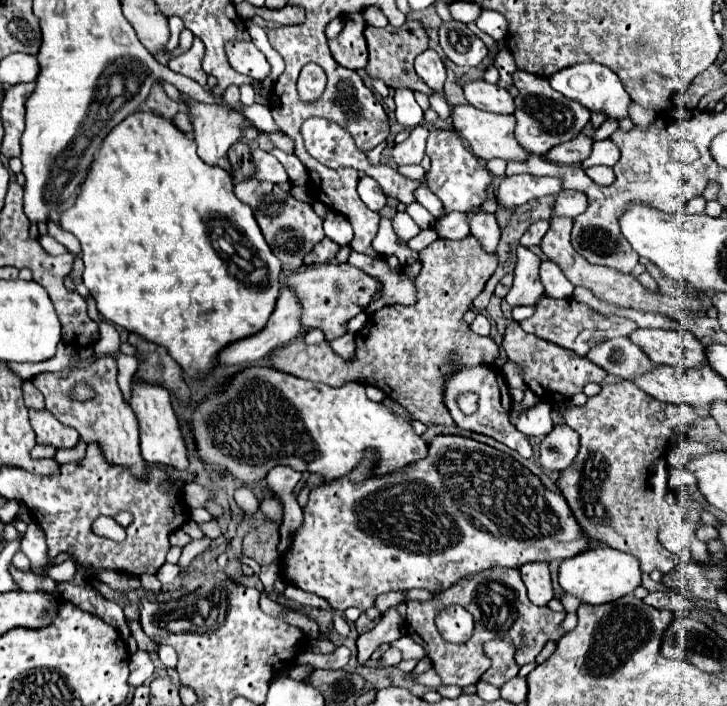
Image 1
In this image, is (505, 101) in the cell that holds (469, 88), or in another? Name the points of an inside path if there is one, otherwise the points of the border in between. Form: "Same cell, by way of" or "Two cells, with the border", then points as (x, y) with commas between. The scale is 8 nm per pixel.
Same cell, by way of (496, 106)

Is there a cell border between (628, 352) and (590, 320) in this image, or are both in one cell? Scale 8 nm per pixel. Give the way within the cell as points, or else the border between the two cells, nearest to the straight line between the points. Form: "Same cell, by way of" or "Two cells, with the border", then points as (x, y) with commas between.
Two cells, with the border (586, 357), (586, 355), (589, 353), (589, 350), (591, 350), (593, 346), (598, 346), (601, 342), (618, 337), (628, 337)

